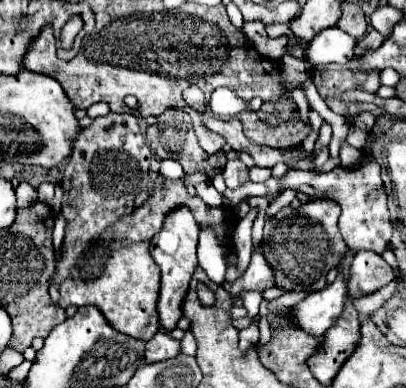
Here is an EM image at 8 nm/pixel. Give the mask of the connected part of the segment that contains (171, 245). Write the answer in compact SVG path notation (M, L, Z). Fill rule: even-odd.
M178 206L166 214L162 230L152 238L150 244L150 254L154 262L162 270L162 282L160 282L160 296L158 296L158 314L160 314L160 324L170 332L176 328L176 322L182 318L180 304L182 298L188 290L190 278L196 268L196 244L198 244L198 232L200 226L194 220L192 212L186 206Z

